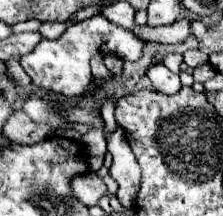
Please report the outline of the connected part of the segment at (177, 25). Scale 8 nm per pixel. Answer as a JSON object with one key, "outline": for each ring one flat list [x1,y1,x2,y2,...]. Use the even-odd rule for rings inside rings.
{"outline":[[182,18,170,26,160,26,160,28,140,28,138,34,150,42,160,42,160,44,178,44,184,42,192,32,190,32,190,20]]}

